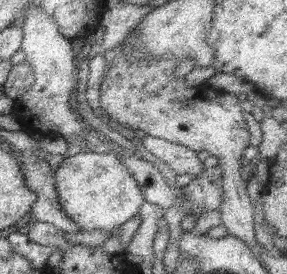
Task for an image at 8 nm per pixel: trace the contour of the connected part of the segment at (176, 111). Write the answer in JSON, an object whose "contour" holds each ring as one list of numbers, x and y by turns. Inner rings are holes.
{"contour":[[135,28,129,32,127,38,116,48,115,59,112,60,113,65,108,70,106,79,101,82,100,87,100,106,101,110,115,122,120,125,132,129,133,131,142,130,146,135,166,140,168,142,189,148,195,153,208,152,212,156,218,158,218,166,222,171,222,192,224,200,218,212,222,215,224,226,230,236,242,239,250,248,253,254,260,258,261,244,256,241,256,224,254,223,254,204,250,201,250,197,246,191,247,183,244,182,241,172,242,152,250,146,250,132,242,107,240,107,240,99,236,95,216,90,210,87,206,82,199,85,188,87,184,83,185,76,176,76,175,68,178,66,177,60,169,58,153,58,153,56,145,56,145,58,135,58,133,50,137,49,137,42,129,44,127,40]]}

